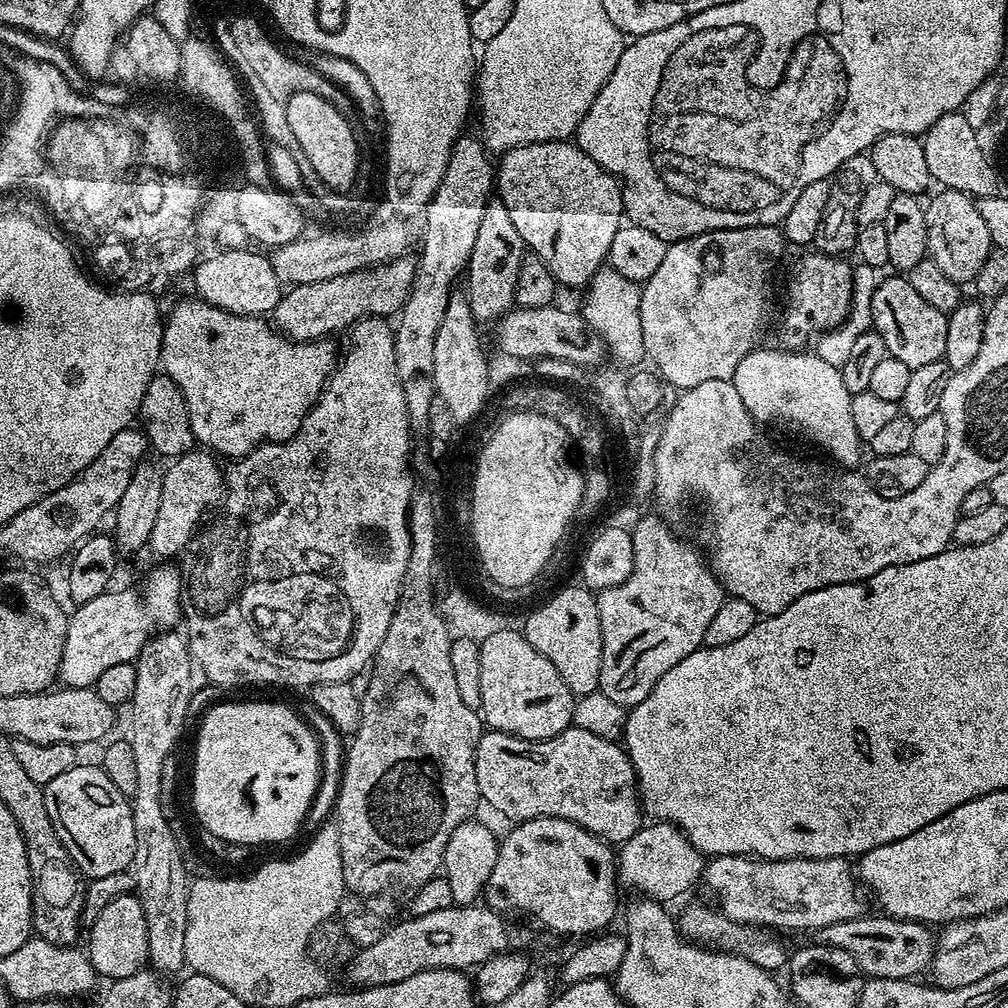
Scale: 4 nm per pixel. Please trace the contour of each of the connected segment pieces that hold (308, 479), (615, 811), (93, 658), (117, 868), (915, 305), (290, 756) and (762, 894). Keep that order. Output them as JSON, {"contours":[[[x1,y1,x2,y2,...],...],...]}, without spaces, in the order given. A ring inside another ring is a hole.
{"contours":[[[368,316,363,320,357,320,354,325,356,336,356,349,349,354,348,357,341,359,336,367,332,370,332,375,328,377,328,382,324,386,324,391,320,393,319,400,313,404,311,410,304,416,304,420,300,423,300,429,294,435,283,442,269,442,261,444,259,448,255,448,253,452,247,452,246,455,233,459,232,464,226,468,226,482,236,482,240,480,240,474,268,474,272,476,272,480,276,480,276,484,282,490,282,498,286,500,288,494,288,502,286,506,290,506,290,520,294,524,289,524,288,528,294,530,289,532,291,541,294,541,292,552,296,554,296,594,280,594,280,610,278,610,278,620,284,622,296,622,296,628,292,631,292,636,288,640,288,648,284,644,284,648,280,646,280,654,274,654,274,646,272,644,258,644,257,660,236,660,236,648,228,650,222,644,228,644,230,630,216,633,215,625,222,620,221,617,212,614,203,614,196,612,188,622,187,635,194,639,201,640,206,644,208,650,202,651,202,669,206,673,207,681,213,685,224,686,226,688,236,688,238,686,246,686,248,684,274,684,276,686,292,686,294,688,310,688,318,683,351,681,363,670,364,667,373,663,375,654,380,648,382,638,386,638,386,630,392,621,392,615,396,609,398,602,398,594,400,587,404,581,406,574,406,566,410,562,410,550,412,549,412,535,408,529,408,507,412,501,412,493,414,491,414,483,412,484,413,473,410,471,410,449,408,450,408,434,410,435,410,427,408,423,408,411,406,410,406,394,402,390,402,378,398,374,398,366,396,365,396,342,393,336,393,325,387,319,379,316]],[[570,726,562,730,554,738,545,740,523,740,517,736,506,736,504,732,488,730,481,735,480,741,476,743,476,757,474,758,474,778,478,778,478,790,480,791,481,801,486,805,489,804,496,812,501,812,504,816,509,816,512,822,521,820,533,820,539,816,553,816,554,818,566,818,578,826,582,826,587,832,592,832,599,836,601,840,612,846,619,846,627,842,642,827,642,805,636,786,636,771,630,762,627,751,615,739,605,738,598,734,590,734,590,730]],[[107,590,98,598,79,605,68,617,66,646,62,650,59,683,66,688,91,688,96,679,118,662,133,663,146,641,145,634,132,632,132,600,124,592]],[[77,763,76,767,66,770,66,774,58,774,54,782,43,785,46,814,50,814,50,822,54,822,54,830,81,877,89,881,106,878,106,874,129,871,135,850,134,818,129,797,123,796,118,786,106,778,103,768,92,764]],[[892,274,892,277,884,278,873,294,872,304,872,328,880,335,882,342,886,342,886,350,889,356,898,358,898,362,906,362,906,366,917,368,918,366,930,366,930,362,943,360,946,350,946,326,948,318,945,312,935,309,922,298,911,286,903,275]],[[244,700,241,704,220,704,204,716,200,724,200,737,196,740,196,769,192,772,192,804,196,807,196,816,202,822,203,830,216,834,228,843,276,844,279,840,288,840,305,823,308,807,316,796,316,787,320,784,320,746,316,743,316,733,308,727,299,715,296,716,284,704,271,704,268,700]],[[717,856,709,859,704,866,703,883,708,883,710,891,716,895,715,903,718,905,719,911,723,912,729,920,736,924,746,924,749,926,763,926,768,930,777,930,776,928,813,928,819,930,837,924,843,920,853,920,858,914,856,908,856,888,852,885,852,876,854,880,854,872,848,869,849,861,844,858,826,858,825,860,807,860,801,856,797,856,795,860,761,860,751,856]]]}

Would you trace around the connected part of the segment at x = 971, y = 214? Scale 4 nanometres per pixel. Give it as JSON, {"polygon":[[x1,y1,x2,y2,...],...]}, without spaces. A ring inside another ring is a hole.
{"polygon":[[937,191,932,201,927,201,926,230,928,231,928,256,938,269,959,286,971,285,982,270,988,255,994,251,994,237,986,226,982,214,978,214,976,201,964,192]]}

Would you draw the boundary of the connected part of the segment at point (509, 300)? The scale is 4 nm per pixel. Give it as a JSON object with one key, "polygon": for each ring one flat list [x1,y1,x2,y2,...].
{"polygon":[[489,199,486,210,482,210,482,224,478,226,478,238,474,238,474,250,468,259,466,269,467,291,470,293,472,312,478,318,493,316,499,318,511,312,516,304,518,274,526,249,514,222,510,222,510,210,500,199]]}

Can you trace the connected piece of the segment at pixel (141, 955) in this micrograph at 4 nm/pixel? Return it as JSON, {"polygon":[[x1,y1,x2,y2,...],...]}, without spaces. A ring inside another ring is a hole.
{"polygon":[[136,894,114,898,97,916,91,917,92,929,87,929,88,945,86,951,88,960,94,966,97,977,111,982,118,978,126,978,139,972,149,963,147,948,146,917,143,914,142,902]]}

